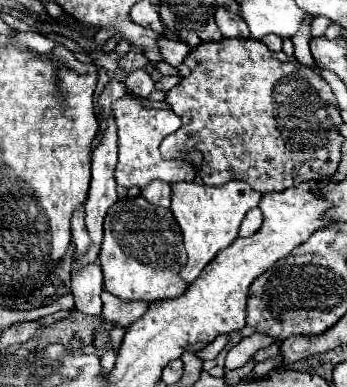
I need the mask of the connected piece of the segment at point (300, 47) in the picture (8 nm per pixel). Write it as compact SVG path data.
M311 16L307 18L305 26L291 38L293 44L295 44L295 58L301 58L301 62L305 62L307 66L315 66L315 60L311 58L311 52L309 52L309 40L311 40L311 32L309 32L309 22L311 22Z

